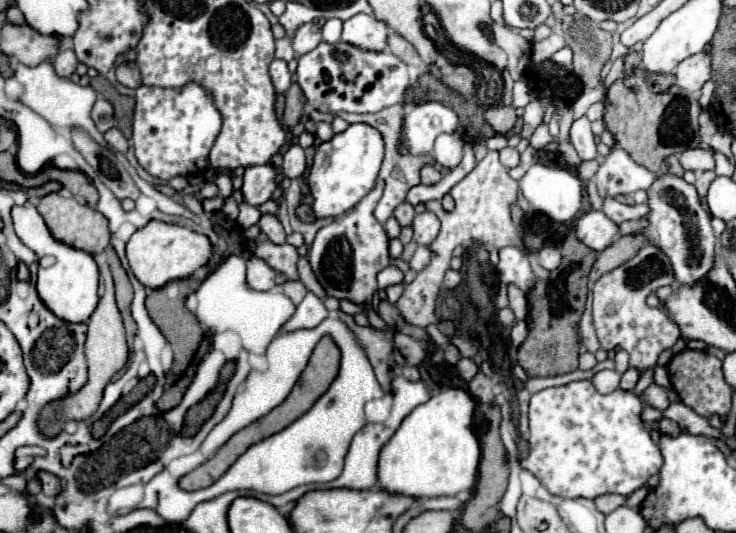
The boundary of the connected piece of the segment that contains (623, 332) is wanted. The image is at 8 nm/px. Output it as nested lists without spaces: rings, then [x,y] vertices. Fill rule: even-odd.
[[[645,245],[631,261],[603,275],[593,287],[593,323],[597,337],[605,351],[625,349],[631,355],[631,367],[645,369],[657,365],[659,355],[665,349],[671,349],[681,337],[679,329],[659,307],[647,307],[645,299],[661,285],[673,285],[675,275],[669,259],[655,245]]]

